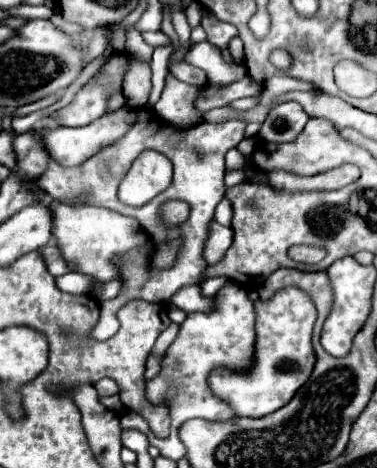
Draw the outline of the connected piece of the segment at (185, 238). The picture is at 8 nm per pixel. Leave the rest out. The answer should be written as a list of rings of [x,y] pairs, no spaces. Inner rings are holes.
[[[136,109],[136,121],[126,131],[126,135],[120,137],[118,141],[114,141],[112,145],[102,147],[94,157],[86,159],[82,165],[64,167],[64,165],[56,163],[54,159],[48,161],[48,169],[38,179],[38,187],[44,193],[48,193],[52,199],[56,199],[60,203],[62,201],[70,203],[70,201],[82,197],[84,205],[98,205],[98,207],[106,207],[106,209],[118,211],[122,215],[134,217],[144,227],[144,231],[148,233],[150,241],[156,247],[160,247],[160,243],[168,243],[168,241],[182,243],[180,249],[176,251],[176,263],[168,269],[154,269],[154,267],[148,269],[148,261],[152,257],[152,251],[148,249],[148,245],[144,245],[140,249],[138,247],[130,249],[116,261],[120,265],[118,269],[120,269],[122,289],[120,289],[120,295],[110,301],[110,305],[102,305],[102,315],[90,331],[92,341],[106,341],[118,331],[116,311],[122,305],[126,305],[128,301],[144,299],[144,301],[152,301],[152,303],[164,303],[180,287],[200,283],[200,273],[206,267],[206,261],[202,259],[202,245],[208,235],[208,221],[212,221],[214,209],[226,193],[226,189],[224,189],[224,155],[226,155],[226,151],[230,151],[244,139],[244,127],[246,127],[246,123],[242,123],[242,121],[226,121],[226,123],[202,121],[188,129],[178,129],[178,127],[172,127],[172,125],[164,123],[162,119],[158,119],[154,111]],[[144,149],[154,149],[162,155],[166,155],[174,163],[174,177],[172,177],[170,187],[160,193],[162,197],[156,197],[142,207],[126,207],[118,201],[116,189],[118,189],[118,183],[122,181],[122,177],[128,173],[132,161]],[[196,149],[204,149],[204,157],[200,157]],[[168,197],[180,197],[180,199],[188,201],[188,205],[190,205],[188,221],[184,225],[178,225],[176,229],[164,229],[164,227],[160,227],[160,221],[158,221],[160,201],[168,201]]]

